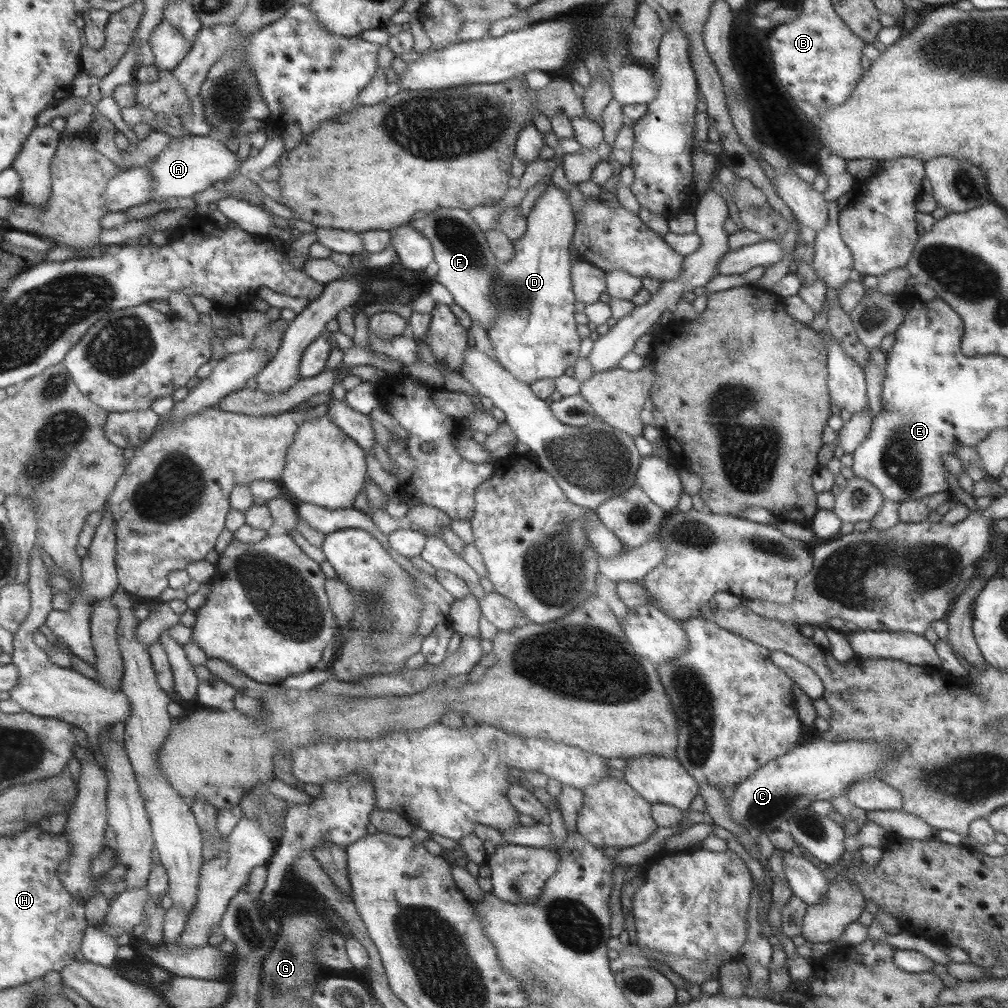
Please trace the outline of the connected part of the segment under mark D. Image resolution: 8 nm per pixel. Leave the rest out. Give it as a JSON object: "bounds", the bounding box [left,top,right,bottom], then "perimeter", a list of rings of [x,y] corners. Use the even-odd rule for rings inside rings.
{"bounds":[486,182,580,385],"perimeter":[[[553,182],[548,184],[540,196],[526,216],[525,235],[513,243],[513,257],[497,268],[497,275],[491,285],[491,297],[493,306],[497,306],[497,313],[493,315],[486,332],[497,362],[517,380],[528,385],[543,378],[557,378],[566,368],[573,367],[579,356],[580,345],[579,335],[575,331],[575,296],[571,290],[572,263],[569,254],[575,217],[565,193]]]}

